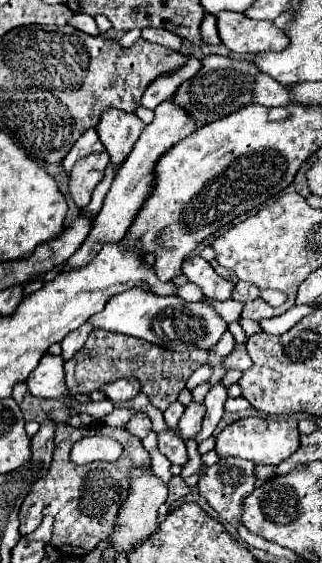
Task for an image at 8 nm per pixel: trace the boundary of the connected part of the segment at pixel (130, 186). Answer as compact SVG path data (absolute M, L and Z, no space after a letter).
M170 100L158 104L158 108L154 110L154 114L156 114L154 120L148 126L144 126L144 130L142 130L140 138L136 140L132 152L128 154L128 158L124 160L124 164L118 168L116 178L112 182L112 188L110 188L108 196L104 198L104 206L102 206L102 210L98 212L98 216L94 220L94 228L92 228L90 236L74 252L74 256L70 256L70 260L62 266L64 272L68 272L70 268L76 268L76 266L86 266L90 262L90 258L102 250L102 244L106 244L106 242L118 242L118 240L124 238L128 226L132 224L132 220L136 216L136 212L142 208L146 196L152 190L152 172L154 172L156 160L168 148L172 148L178 140L186 138L188 134L192 134L196 130L194 120L180 106L172 104Z

